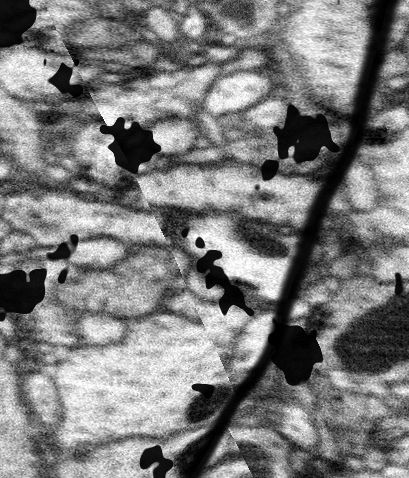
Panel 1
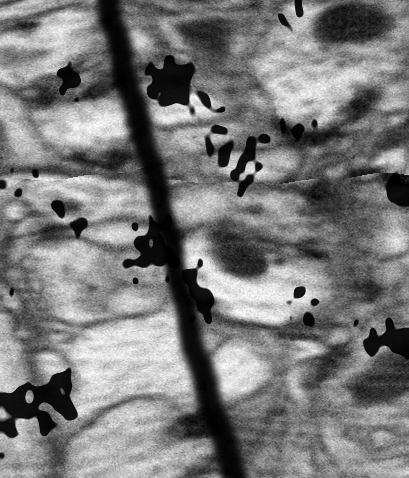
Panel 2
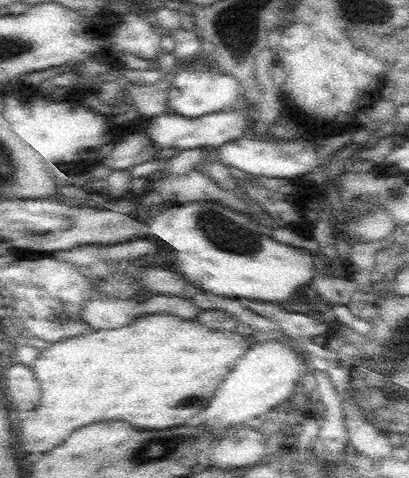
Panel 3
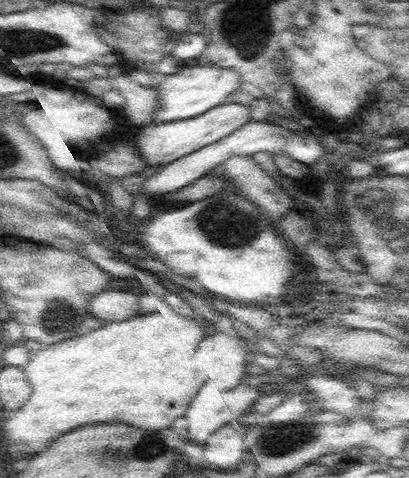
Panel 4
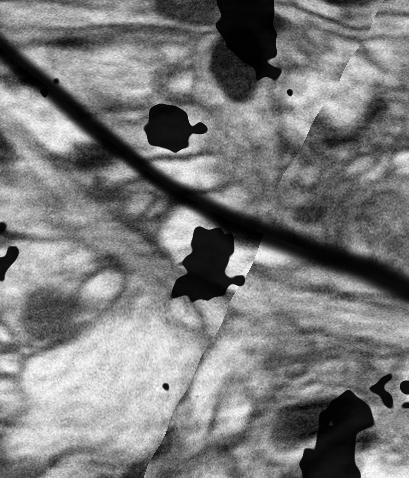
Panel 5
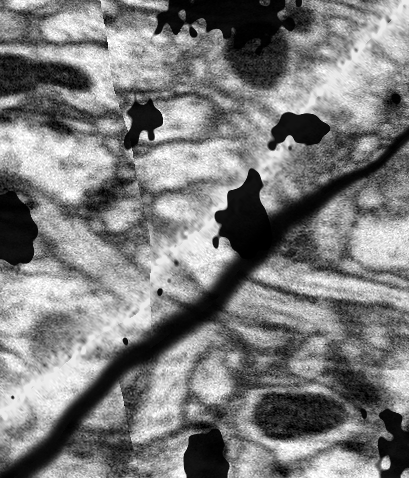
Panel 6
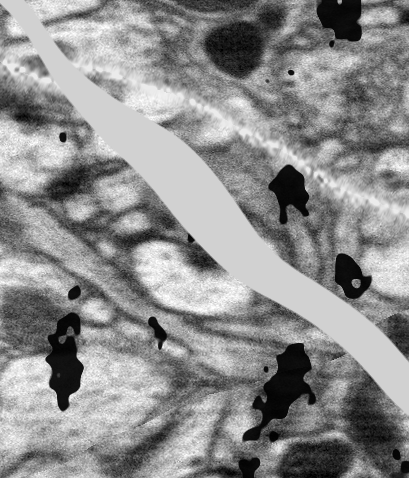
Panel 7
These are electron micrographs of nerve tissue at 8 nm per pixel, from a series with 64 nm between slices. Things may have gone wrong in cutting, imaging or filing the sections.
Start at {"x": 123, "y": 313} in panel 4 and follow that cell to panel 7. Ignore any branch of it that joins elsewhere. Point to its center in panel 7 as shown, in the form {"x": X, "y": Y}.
{"x": 99, "y": 310}

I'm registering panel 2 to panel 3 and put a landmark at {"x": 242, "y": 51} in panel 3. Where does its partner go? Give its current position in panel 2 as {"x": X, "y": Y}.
{"x": 215, "y": 69}

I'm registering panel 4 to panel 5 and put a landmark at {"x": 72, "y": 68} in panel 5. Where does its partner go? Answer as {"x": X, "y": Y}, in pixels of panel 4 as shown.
{"x": 109, "y": 32}

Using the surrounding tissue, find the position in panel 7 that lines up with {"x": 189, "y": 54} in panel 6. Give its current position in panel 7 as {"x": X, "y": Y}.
{"x": 171, "y": 41}

